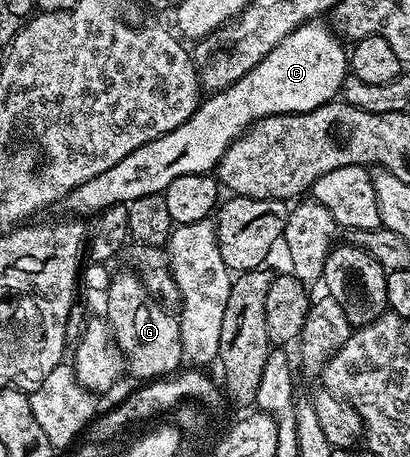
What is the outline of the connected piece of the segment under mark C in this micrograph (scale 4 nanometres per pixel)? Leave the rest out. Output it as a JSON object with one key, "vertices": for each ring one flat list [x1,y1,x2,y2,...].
{"vertices":[[326,22,302,23,281,45,273,45,269,53,245,77,224,91,208,94,185,122,169,133,133,149,129,157,121,157,113,169,97,173,83,185,68,192,65,205,75,217,94,217,113,205,129,204,137,197,162,195,177,177,188,173,206,175,219,166,221,157,233,141,265,117,292,115,317,109,332,102,342,92,349,74,349,51,344,40]]}

